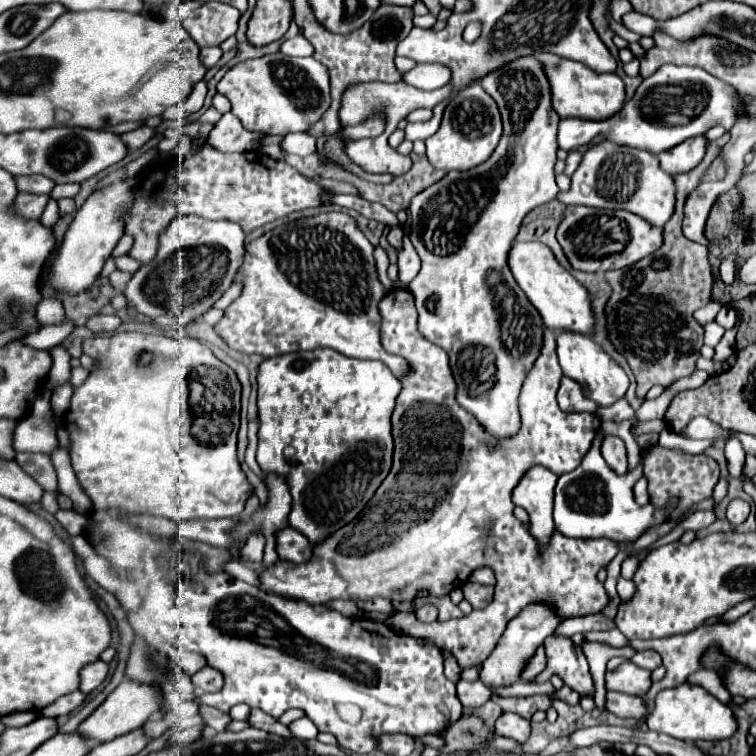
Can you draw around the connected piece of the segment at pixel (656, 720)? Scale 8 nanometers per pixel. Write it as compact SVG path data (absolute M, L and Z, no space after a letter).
M683 683L673 689L665 689L657 695L657 705L653 707L651 715L647 717L647 727L657 733L665 733L669 737L681 739L681 741L719 741L727 739L737 731L737 721L727 705L717 701L713 695L709 695L703 687Z

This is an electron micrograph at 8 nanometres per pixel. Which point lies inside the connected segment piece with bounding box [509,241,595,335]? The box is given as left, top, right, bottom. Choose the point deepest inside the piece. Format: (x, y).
(565, 305)

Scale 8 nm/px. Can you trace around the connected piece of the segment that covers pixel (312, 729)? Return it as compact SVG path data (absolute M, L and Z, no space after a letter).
M301 717L301 719L293 721L293 723L289 725L289 729L291 729L291 733L293 733L295 737L299 737L299 739L315 739L317 733L319 733L317 727L315 727L315 723L309 721L309 717Z

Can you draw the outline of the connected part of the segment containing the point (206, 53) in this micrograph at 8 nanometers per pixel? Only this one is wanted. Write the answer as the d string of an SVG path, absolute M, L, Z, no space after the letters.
M205 47L205 49L201 49L201 59L209 67L213 67L221 59L221 55L223 55L223 51L219 47Z

